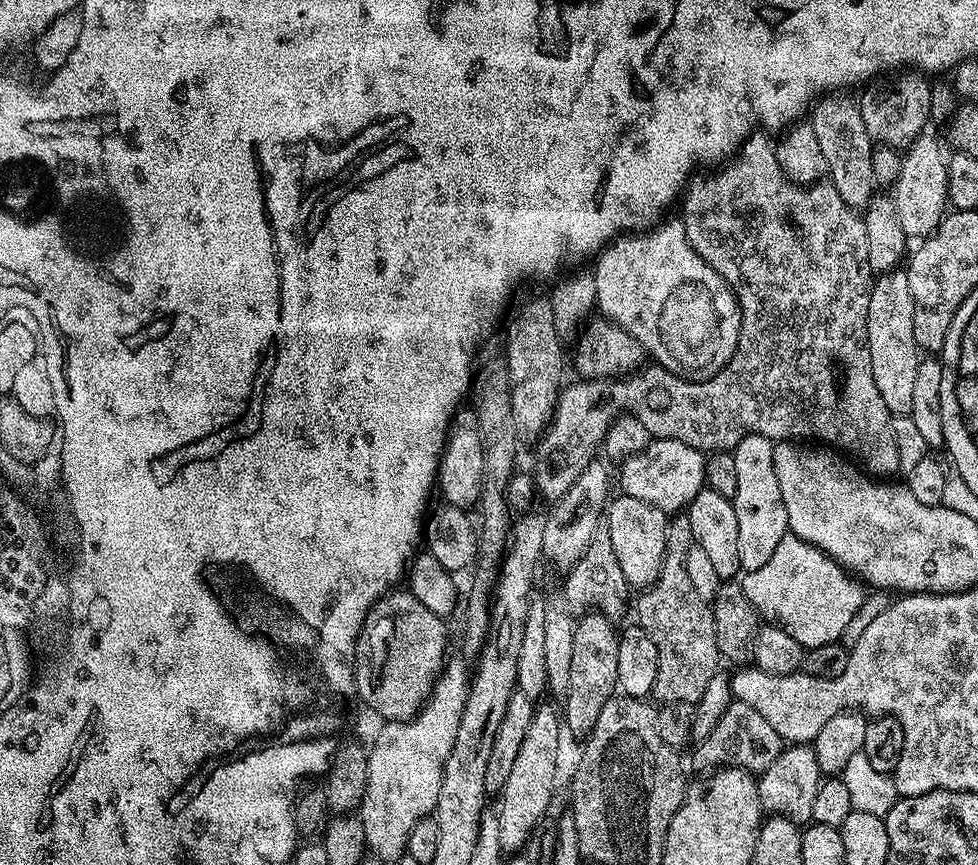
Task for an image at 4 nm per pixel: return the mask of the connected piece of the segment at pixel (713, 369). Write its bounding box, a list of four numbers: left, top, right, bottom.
[592,223,740,380]

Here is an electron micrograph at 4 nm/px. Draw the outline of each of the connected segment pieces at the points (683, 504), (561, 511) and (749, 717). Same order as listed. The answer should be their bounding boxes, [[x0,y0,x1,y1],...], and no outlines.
[[619,439,706,514],[542,458,609,570],[692,702,786,774]]

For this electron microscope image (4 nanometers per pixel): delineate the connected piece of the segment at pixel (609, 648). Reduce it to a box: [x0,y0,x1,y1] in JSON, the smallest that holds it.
[562,610,620,737]

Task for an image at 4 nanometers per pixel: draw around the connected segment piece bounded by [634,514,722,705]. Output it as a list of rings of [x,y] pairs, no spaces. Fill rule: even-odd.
[[[676,514],[668,521],[668,537],[666,538],[666,550],[664,561],[660,567],[660,573],[656,580],[635,597],[634,612],[636,608],[635,623],[650,638],[654,638],[654,646],[658,646],[658,678],[654,678],[652,696],[660,699],[661,705],[666,704],[690,704],[695,705],[698,698],[702,698],[702,690],[710,683],[710,678],[718,675],[719,664],[722,664],[720,647],[716,641],[714,630],[714,614],[709,601],[703,600],[694,590],[689,576],[686,575],[686,550],[690,547],[692,531],[687,515]]]

